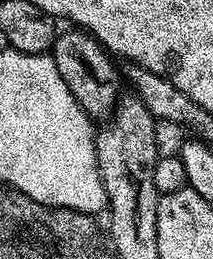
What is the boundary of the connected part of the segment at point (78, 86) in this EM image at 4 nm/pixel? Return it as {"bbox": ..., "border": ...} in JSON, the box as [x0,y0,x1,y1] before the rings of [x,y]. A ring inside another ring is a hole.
{"bbox":[53,28,121,120],"border":[[[67,28],[58,35],[53,47],[53,57],[57,64],[57,72],[61,72],[61,80],[69,84],[69,92],[77,100],[77,104],[92,120],[106,120],[115,112],[121,91],[121,70],[113,61],[112,55],[104,50],[94,36],[79,28]],[[112,62],[112,63],[111,63]]]}

